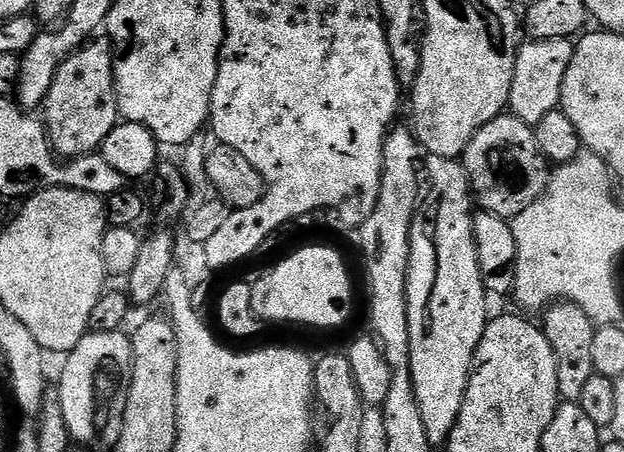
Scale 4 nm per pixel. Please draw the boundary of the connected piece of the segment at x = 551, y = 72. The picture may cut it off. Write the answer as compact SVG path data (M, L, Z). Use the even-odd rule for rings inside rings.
M547 38L546 40L526 39L517 49L515 78L511 78L511 94L508 111L527 125L543 122L546 114L558 111L563 90L563 78L567 78L567 66L575 47L572 39Z

